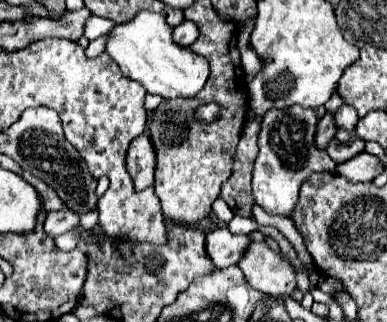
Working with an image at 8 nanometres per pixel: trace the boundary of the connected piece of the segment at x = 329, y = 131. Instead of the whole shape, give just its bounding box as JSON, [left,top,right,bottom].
[316,112,336,150]

